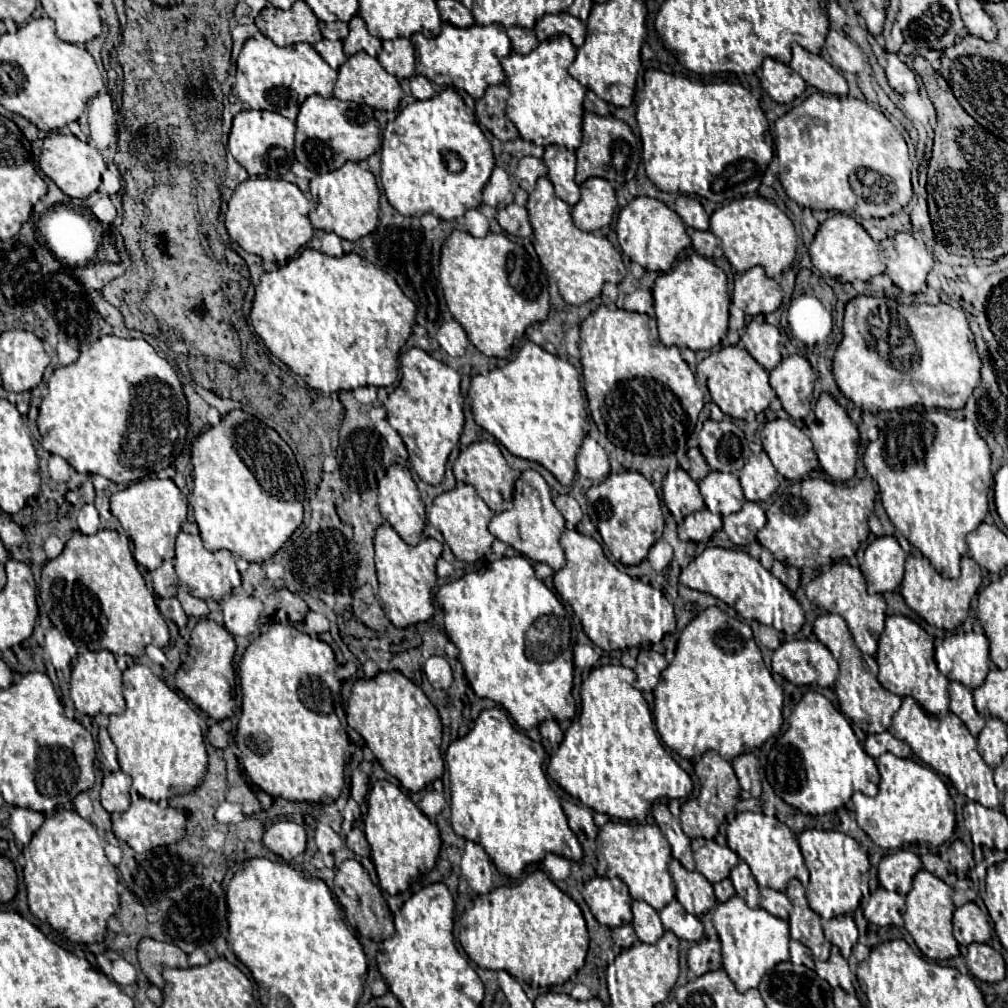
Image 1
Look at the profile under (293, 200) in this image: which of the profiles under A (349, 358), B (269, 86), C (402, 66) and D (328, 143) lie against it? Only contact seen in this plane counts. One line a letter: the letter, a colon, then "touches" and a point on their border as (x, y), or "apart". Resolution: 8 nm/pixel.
A: touches (294, 256)
B: apart
C: apart
D: apart

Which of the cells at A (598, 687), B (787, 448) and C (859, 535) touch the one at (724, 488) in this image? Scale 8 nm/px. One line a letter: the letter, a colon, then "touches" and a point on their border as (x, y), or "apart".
A: apart
B: apart
C: apart

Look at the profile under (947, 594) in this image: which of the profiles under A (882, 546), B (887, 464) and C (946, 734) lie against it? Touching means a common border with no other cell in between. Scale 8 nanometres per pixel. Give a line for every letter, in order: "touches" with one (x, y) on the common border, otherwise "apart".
A: touches (903, 572)
B: touches (937, 570)
C: apart

